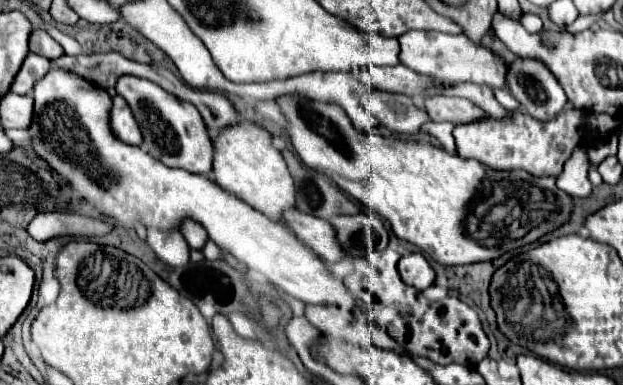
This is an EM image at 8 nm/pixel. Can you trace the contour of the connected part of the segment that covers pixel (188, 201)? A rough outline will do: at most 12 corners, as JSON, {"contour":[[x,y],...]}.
{"contour":[[52,65],[36,153],[104,217],[192,217],[306,305],[362,309],[308,245],[108,131],[106,89]]}

